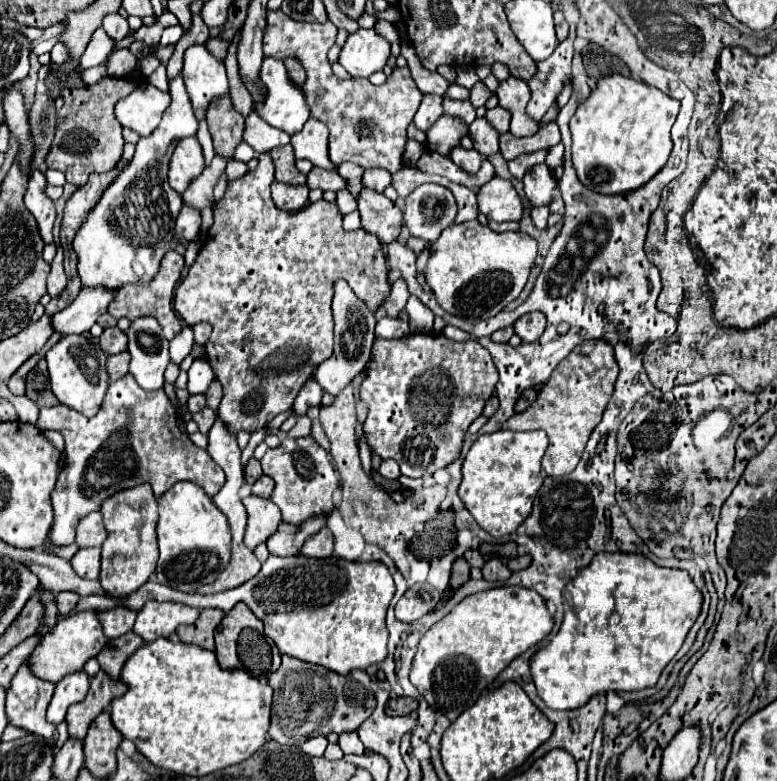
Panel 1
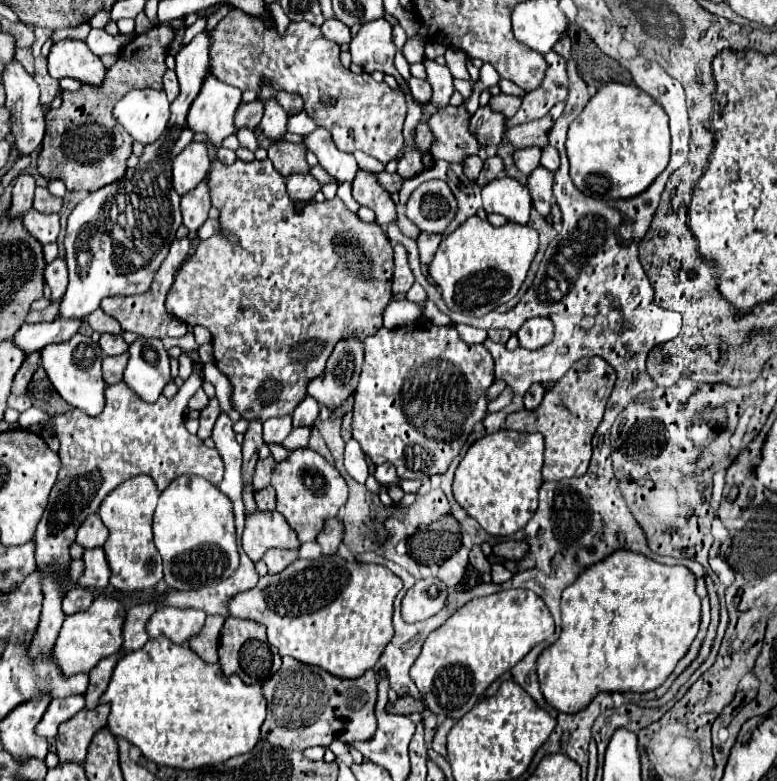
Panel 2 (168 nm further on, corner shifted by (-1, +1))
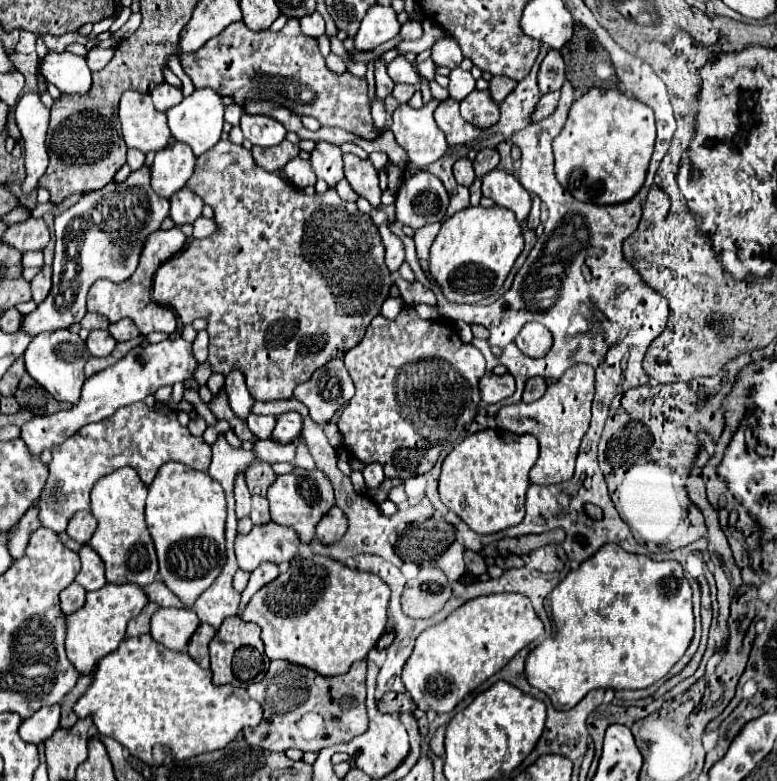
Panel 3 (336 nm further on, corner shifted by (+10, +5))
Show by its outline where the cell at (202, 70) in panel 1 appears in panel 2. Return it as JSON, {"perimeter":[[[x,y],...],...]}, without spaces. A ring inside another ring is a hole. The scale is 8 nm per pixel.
{"perimeter":[[[216,76],[204,78],[202,90],[190,106],[188,128],[208,134],[208,142],[220,148],[220,142],[234,134],[234,112],[242,102],[242,92],[224,84]]]}

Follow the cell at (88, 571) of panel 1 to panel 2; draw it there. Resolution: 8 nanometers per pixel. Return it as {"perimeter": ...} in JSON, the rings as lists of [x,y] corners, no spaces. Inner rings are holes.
{"perimeter":[[[102,548],[84,550],[82,562],[84,562],[84,572],[78,578],[78,586],[82,586],[82,588],[104,588],[104,586],[108,586],[110,570],[108,570],[108,562],[106,562]]]}

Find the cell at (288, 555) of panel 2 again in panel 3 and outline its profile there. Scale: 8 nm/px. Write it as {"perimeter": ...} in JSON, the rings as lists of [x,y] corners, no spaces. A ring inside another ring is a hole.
{"perimeter":[[[269,564],[259,566],[259,568],[251,574],[247,588],[241,592],[241,604],[239,604],[237,616],[241,616],[241,614],[243,614],[245,606],[247,606],[247,604],[249,604],[249,600],[253,598],[253,594],[255,594],[257,590],[261,590],[265,584],[273,582],[277,576],[279,576],[279,566],[269,566]]]}

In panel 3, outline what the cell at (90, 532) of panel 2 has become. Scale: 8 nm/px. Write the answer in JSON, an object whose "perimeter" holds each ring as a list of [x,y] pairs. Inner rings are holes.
{"perimeter":[[[81,510],[77,512],[71,520],[69,520],[69,526],[67,526],[67,534],[77,540],[79,544],[87,544],[93,536],[97,528],[97,520],[95,516],[91,514],[91,510]]]}

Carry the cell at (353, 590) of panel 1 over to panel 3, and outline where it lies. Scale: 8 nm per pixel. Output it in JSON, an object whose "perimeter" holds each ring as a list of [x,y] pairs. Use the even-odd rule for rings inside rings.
{"perimeter":[[[313,556],[293,562],[287,572],[277,576],[275,582],[263,586],[251,598],[241,618],[245,622],[255,622],[257,626],[261,626],[261,640],[265,644],[265,654],[269,660],[287,660],[291,664],[301,664],[321,676],[341,676],[349,672],[353,662],[365,660],[367,652],[385,632],[387,604],[389,588],[375,574],[351,570],[327,556]]]}

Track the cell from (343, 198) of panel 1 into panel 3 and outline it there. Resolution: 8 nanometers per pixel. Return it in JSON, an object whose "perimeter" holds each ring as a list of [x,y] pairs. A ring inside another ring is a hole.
{"perimeter":[[[341,180],[341,182],[335,186],[335,190],[337,190],[337,194],[339,194],[343,200],[349,200],[349,202],[357,202],[357,200],[359,200],[359,196],[353,194],[353,188],[349,186],[347,180]]]}

